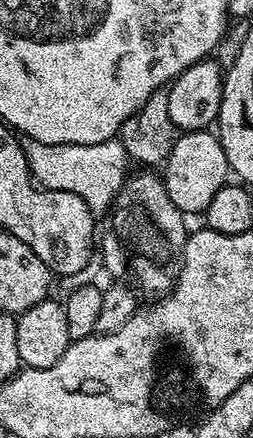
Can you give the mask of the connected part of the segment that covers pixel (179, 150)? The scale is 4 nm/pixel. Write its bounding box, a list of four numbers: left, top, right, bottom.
[163,130,230,214]

